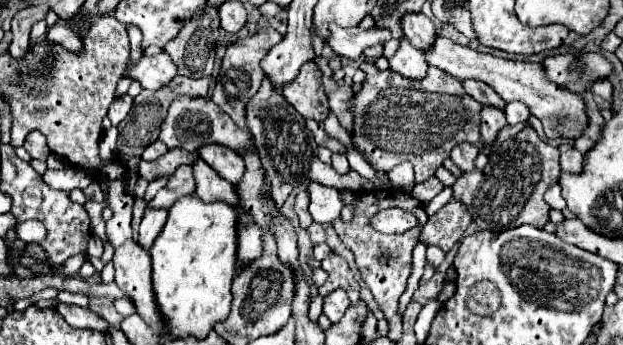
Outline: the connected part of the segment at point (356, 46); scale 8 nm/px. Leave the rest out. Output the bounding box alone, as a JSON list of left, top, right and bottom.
[327,26,391,58]

